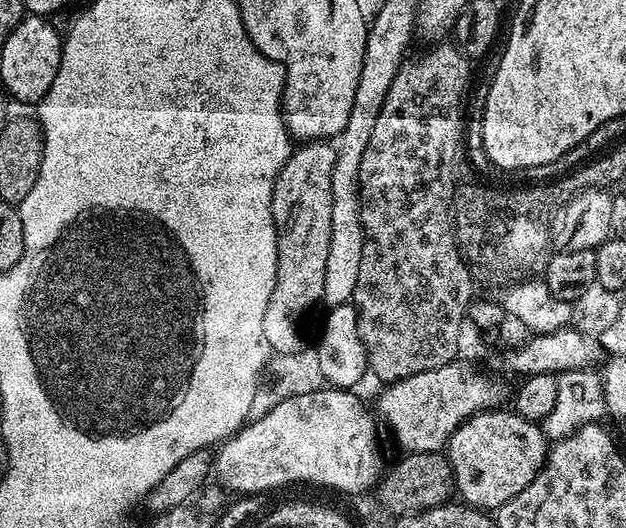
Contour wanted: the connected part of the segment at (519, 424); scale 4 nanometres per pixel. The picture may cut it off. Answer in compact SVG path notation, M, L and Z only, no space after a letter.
M498 407L490 409L487 413L476 413L474 417L468 417L451 435L447 446L447 456L453 468L453 484L456 492L461 493L460 500L466 505L472 505L474 509L482 511L496 511L503 503L510 501L531 479L535 479L538 471L544 467L545 458L549 456L551 448L540 424L536 421L523 419L518 413L506 411Z

